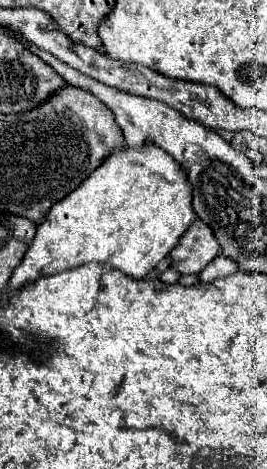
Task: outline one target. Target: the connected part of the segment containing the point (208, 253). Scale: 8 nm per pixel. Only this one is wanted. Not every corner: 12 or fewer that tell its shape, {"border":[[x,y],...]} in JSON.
{"border":[[196,219],[170,267],[200,273],[222,247],[212,229]]}

